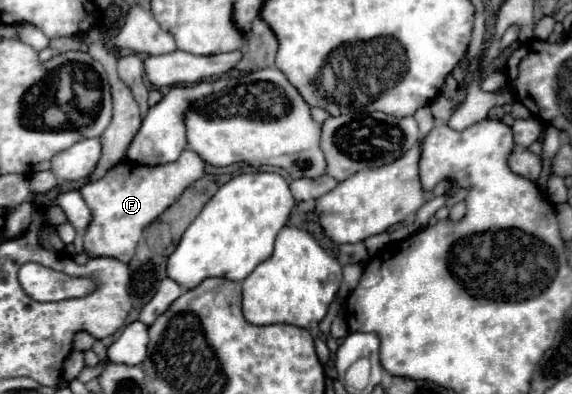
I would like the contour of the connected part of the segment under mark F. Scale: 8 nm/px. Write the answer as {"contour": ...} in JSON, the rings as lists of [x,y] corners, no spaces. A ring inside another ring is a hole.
{"contour":[[[192,149],[182,151],[180,159],[164,165],[134,165],[126,175],[118,169],[110,169],[104,179],[88,183],[80,189],[84,201],[92,211],[92,221],[84,233],[86,253],[90,257],[104,255],[128,263],[134,249],[142,237],[144,227],[148,227],[156,217],[160,217],[170,205],[174,205],[184,189],[204,175],[204,161]]]}

